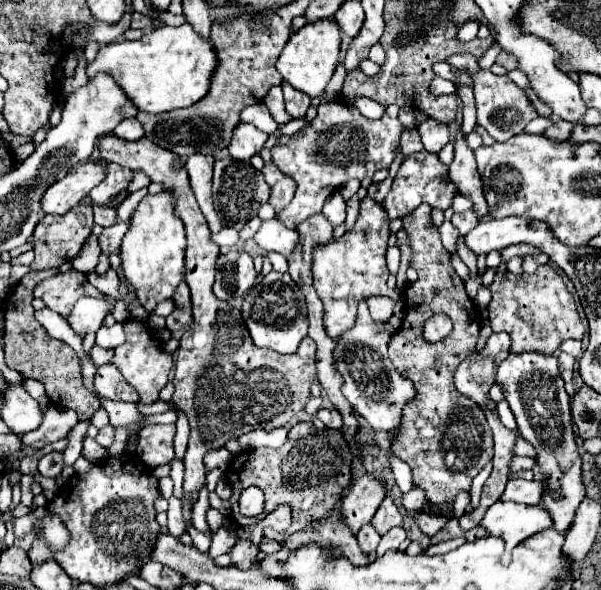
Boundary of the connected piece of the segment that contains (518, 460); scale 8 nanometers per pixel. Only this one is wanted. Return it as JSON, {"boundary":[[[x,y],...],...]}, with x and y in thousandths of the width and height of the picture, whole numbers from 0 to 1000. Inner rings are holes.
{"boundary":[[[854,775],[850,785],[847,785],[847,805],[860,802],[860,798],[870,798],[870,795],[887,795],[887,778],[880,775]]]}

